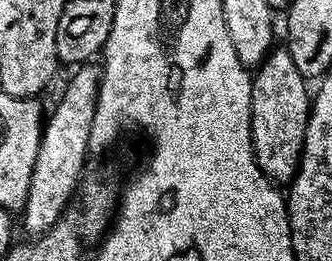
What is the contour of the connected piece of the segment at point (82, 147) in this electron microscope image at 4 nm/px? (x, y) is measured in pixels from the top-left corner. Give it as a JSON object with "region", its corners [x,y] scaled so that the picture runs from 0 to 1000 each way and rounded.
{"region":[[[262,238],[220,264],[223,295],[199,322],[163,433],[136,448],[127,540],[108,590],[108,636],[96,651],[96,697],[84,713],[78,793],[60,816],[66,858],[111,912],[142,889],[199,808],[199,785],[223,759],[253,670],[259,582],[274,579],[271,517],[277,452],[289,452],[301,261],[292,241]]]}

